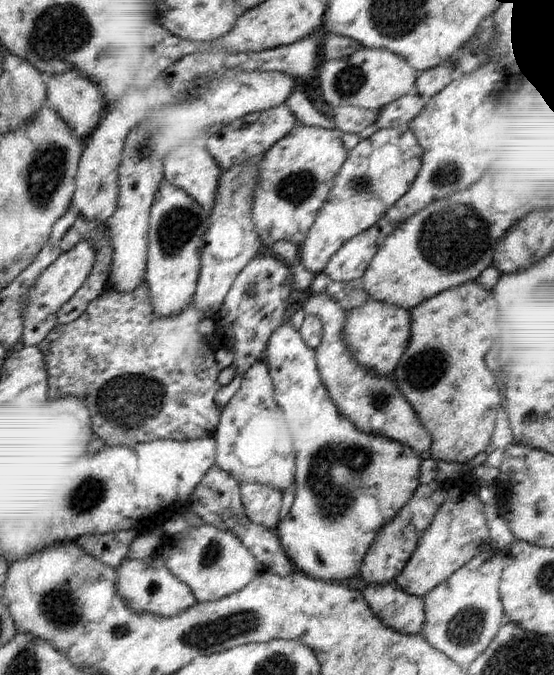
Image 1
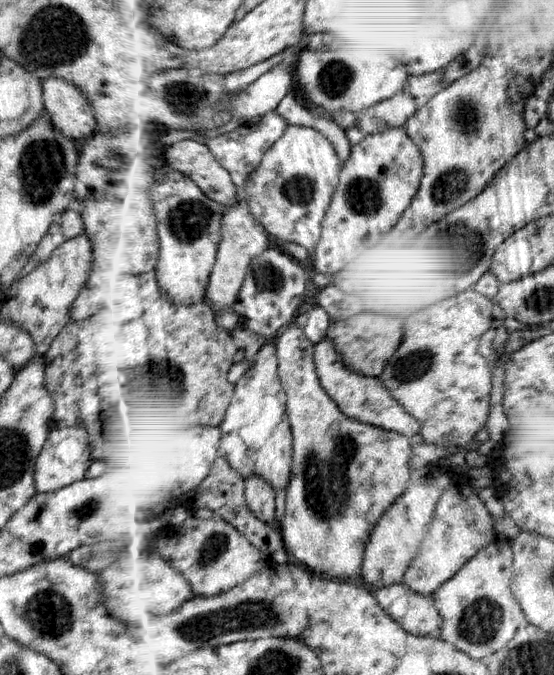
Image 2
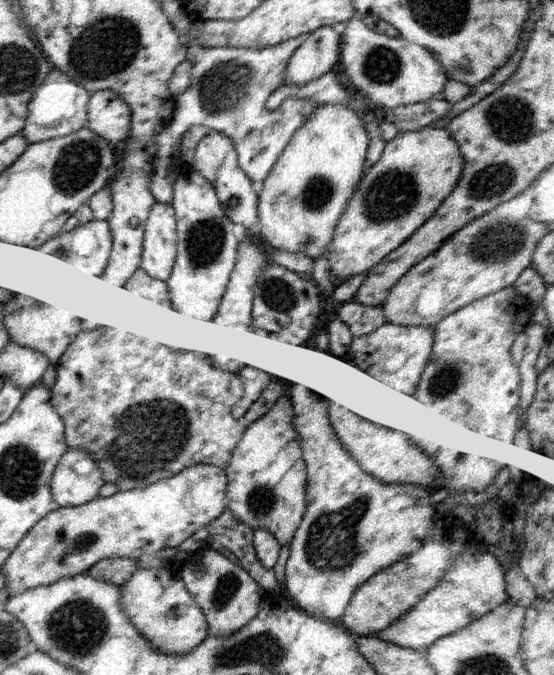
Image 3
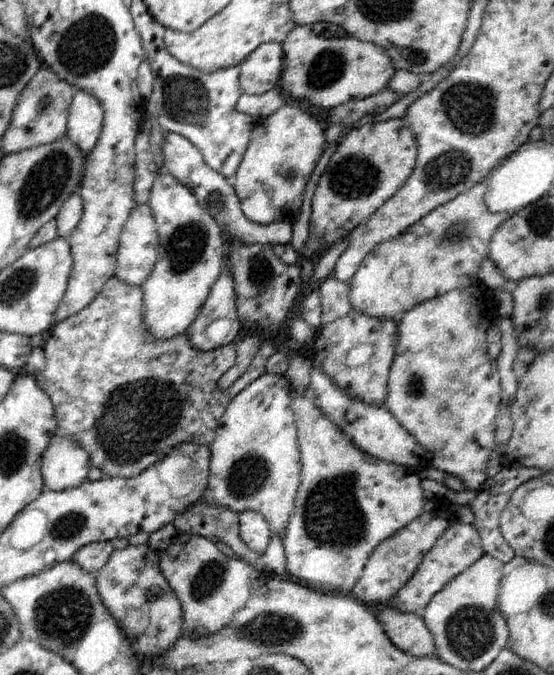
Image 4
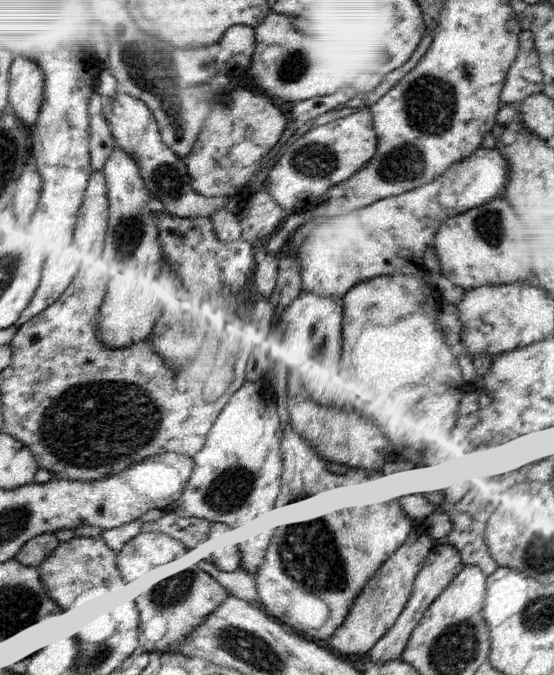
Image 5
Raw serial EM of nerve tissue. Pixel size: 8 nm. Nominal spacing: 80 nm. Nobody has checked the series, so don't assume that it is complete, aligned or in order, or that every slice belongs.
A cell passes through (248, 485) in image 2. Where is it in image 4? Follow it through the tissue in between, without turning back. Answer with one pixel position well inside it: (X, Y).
(256, 534)

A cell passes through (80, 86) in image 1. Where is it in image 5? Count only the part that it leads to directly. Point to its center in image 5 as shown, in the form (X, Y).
(26, 79)

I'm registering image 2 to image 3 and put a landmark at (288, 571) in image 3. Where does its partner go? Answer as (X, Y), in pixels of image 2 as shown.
(286, 531)

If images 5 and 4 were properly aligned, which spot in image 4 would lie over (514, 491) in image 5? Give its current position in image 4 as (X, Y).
(540, 484)

